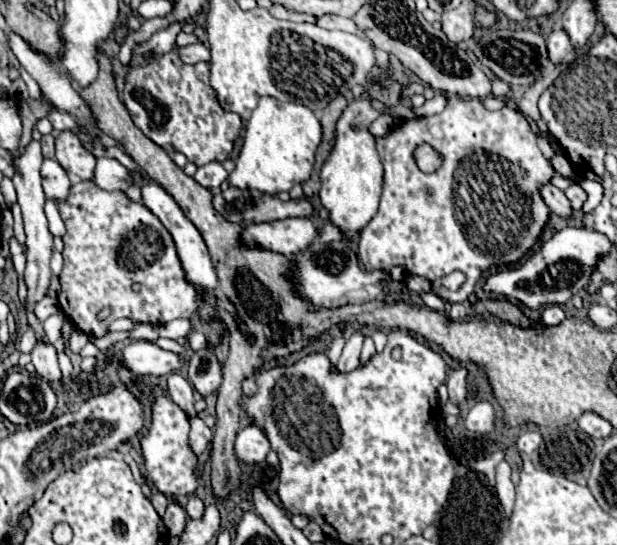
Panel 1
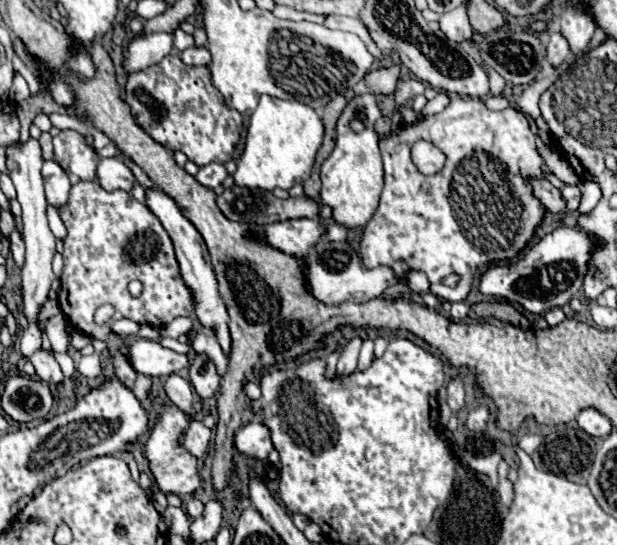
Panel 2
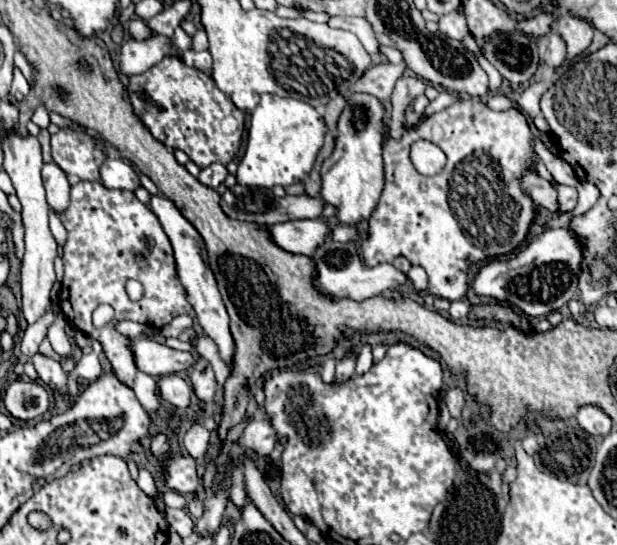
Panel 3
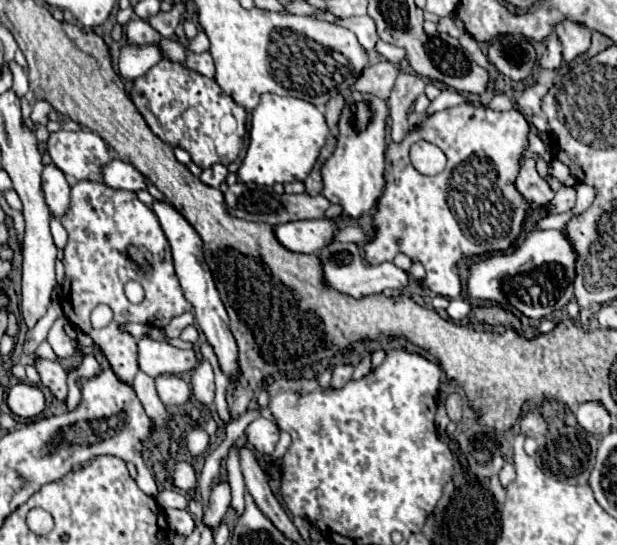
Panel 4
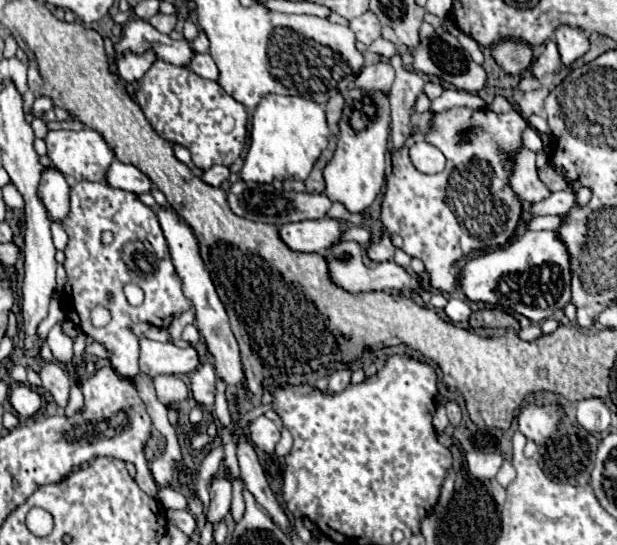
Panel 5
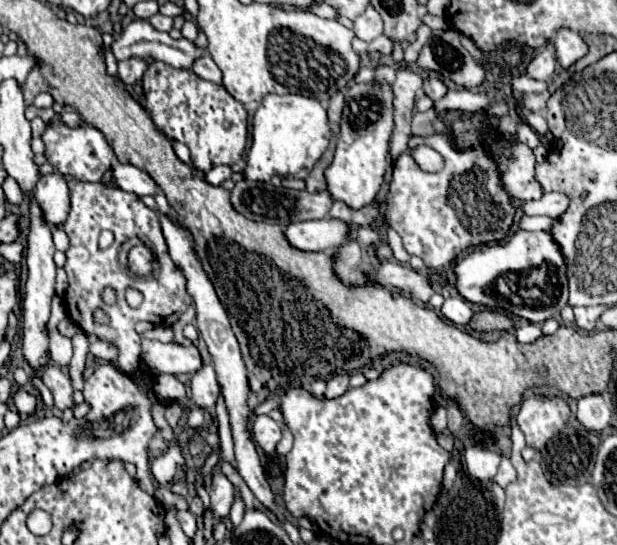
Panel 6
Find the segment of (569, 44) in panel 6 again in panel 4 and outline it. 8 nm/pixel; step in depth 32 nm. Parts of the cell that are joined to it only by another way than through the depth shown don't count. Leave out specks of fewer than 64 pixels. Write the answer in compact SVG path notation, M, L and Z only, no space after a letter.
M566 18L556 26L556 36L560 38L562 48L564 48L564 60L572 62L574 58L578 58L590 48L592 30L586 28L584 24L578 24Z

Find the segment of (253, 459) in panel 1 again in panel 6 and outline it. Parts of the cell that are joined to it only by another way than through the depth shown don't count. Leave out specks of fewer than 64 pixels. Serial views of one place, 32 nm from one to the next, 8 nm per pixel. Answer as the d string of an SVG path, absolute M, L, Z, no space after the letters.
M256 416L252 422L252 428L250 428L250 434L252 434L252 440L266 454L274 454L274 448L280 442L282 430L270 416Z

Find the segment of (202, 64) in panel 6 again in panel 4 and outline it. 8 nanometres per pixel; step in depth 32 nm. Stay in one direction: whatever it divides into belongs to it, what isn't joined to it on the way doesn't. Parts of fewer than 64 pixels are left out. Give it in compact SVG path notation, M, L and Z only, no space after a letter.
M186 52L186 66L208 76L208 78L214 78L214 62L212 62L212 56L210 52L202 52L202 54L194 54L194 52Z

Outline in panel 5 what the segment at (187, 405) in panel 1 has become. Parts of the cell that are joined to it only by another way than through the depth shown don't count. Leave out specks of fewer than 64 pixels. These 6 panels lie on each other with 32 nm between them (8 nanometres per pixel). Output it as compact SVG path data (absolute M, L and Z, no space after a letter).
M156 376L154 378L156 394L162 404L172 406L178 402L184 402L188 398L188 386L178 376Z

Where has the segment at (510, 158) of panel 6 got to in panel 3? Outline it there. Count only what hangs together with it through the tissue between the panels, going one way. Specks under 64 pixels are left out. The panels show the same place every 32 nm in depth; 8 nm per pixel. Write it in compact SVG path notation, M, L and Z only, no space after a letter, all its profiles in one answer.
M526 172L522 176L522 180L524 180L524 188L528 188L528 196L532 196L532 200L536 200L536 204L548 208L554 214L560 212L558 190L548 180L542 180L536 172Z

